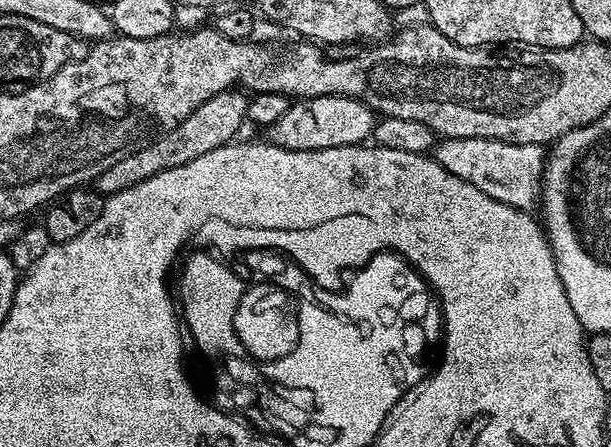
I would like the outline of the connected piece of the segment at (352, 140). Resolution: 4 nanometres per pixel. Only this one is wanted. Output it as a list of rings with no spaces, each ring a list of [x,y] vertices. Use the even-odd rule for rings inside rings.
[[[305,97],[293,100],[286,115],[278,123],[267,126],[266,137],[271,144],[290,151],[322,151],[367,142],[377,120],[369,105],[353,97]]]

